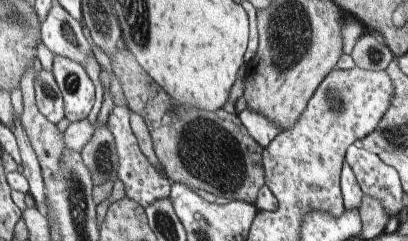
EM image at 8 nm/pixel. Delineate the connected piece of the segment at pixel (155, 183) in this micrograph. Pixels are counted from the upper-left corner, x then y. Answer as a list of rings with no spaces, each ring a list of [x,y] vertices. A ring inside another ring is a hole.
[[[116,106],[107,125],[115,137],[115,146],[119,157],[117,177],[124,183],[127,197],[147,207],[157,199],[168,198],[173,183],[168,177],[161,176],[140,151],[140,146],[129,122],[130,112],[128,107]]]

